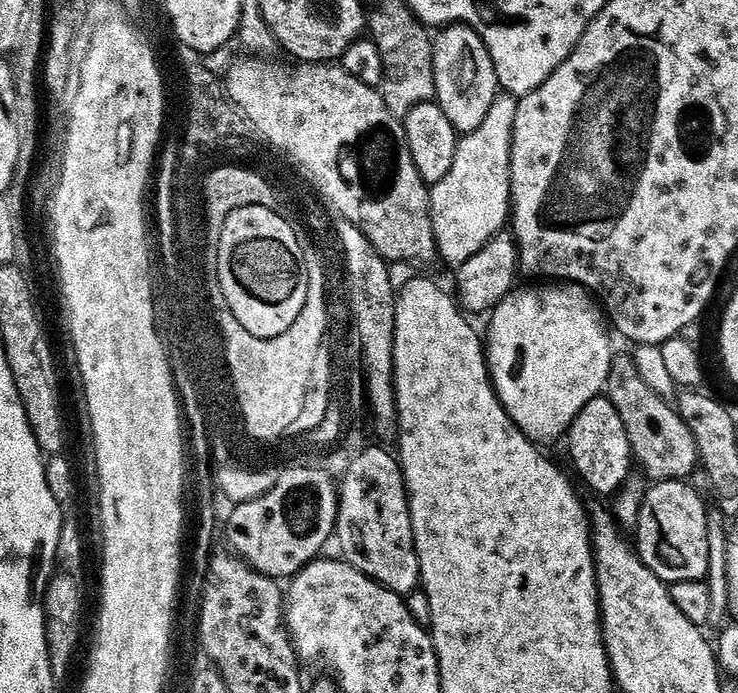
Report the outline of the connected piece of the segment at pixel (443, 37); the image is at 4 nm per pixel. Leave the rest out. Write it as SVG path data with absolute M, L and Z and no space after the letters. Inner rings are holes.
M450 24L439 29L432 41L432 49L436 79L435 103L439 104L442 114L450 118L450 126L454 126L457 134L478 130L501 91L490 50L480 35L464 24Z

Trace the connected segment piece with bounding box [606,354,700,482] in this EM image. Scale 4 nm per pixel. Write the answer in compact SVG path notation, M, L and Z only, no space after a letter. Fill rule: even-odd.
M617 355L613 359L606 395L614 410L618 410L622 426L626 426L635 467L639 471L641 468L649 476L649 481L687 481L688 475L695 468L697 471L700 454L694 442L694 434L690 434L690 426L682 422L679 412L665 397L654 394L654 390L650 390L650 386L642 382L642 374L638 374L638 366L633 362L631 355Z

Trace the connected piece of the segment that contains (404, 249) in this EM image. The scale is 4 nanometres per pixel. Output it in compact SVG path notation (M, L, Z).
M414 158L390 160L388 166L388 226L372 226L366 238L387 262L405 260L408 264L428 264L437 259L436 235L432 225L432 194L425 184Z

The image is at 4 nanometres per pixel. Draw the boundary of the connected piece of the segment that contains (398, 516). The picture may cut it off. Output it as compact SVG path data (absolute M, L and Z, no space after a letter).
M374 444L366 447L362 454L351 457L347 461L348 469L344 472L344 481L338 484L340 509L336 515L335 539L340 539L343 559L354 566L362 574L366 574L374 582L378 582L386 590L405 598L421 587L420 559L416 553L414 542L414 526L408 505L408 487L404 485L404 470L395 455L387 452L387 447Z

